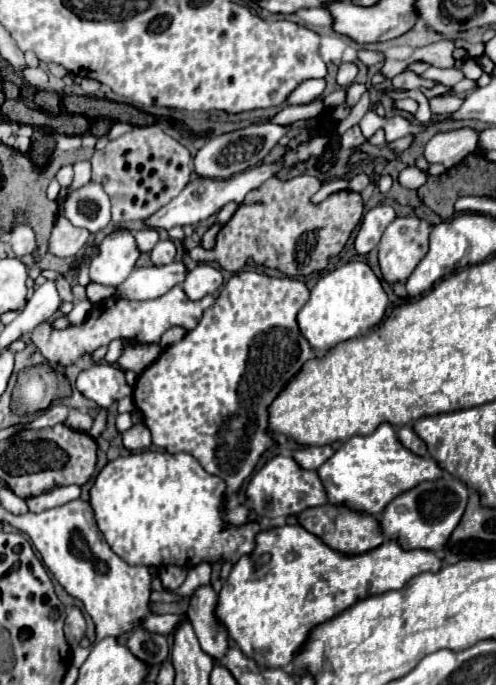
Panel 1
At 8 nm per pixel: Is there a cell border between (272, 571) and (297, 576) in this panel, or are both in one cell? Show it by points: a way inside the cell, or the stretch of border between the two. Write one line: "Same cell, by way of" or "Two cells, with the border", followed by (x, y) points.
Same cell, by way of (293, 571)

